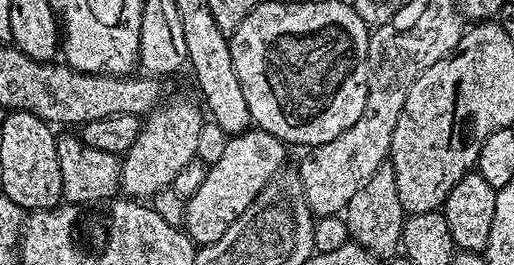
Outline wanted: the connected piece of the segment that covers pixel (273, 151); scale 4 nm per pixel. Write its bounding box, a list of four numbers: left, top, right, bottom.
[183,128,285,247]

